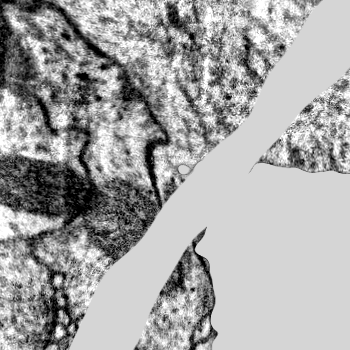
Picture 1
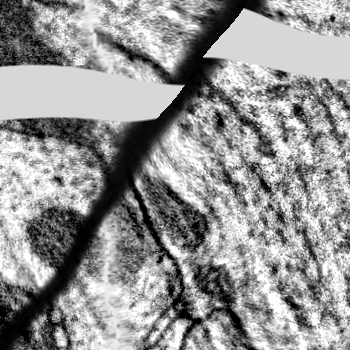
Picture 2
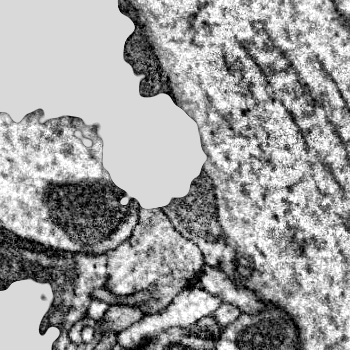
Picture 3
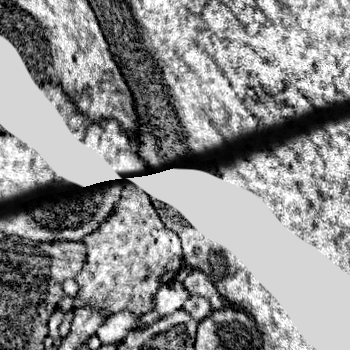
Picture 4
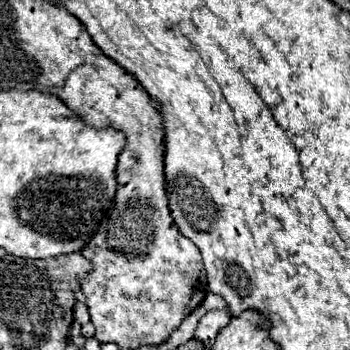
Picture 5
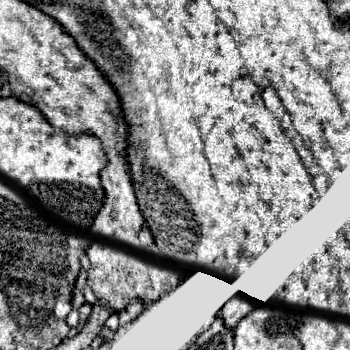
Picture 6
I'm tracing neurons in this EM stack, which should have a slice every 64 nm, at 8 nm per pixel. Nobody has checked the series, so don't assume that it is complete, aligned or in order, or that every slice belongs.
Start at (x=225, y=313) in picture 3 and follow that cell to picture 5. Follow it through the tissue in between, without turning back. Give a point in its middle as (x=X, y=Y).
(x=209, y=327)

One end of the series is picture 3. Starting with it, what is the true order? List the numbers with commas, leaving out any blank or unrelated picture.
3, 4, 6, 5, 2, 1

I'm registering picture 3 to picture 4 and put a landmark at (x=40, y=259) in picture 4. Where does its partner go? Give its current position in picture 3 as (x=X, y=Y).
(x=63, y=268)

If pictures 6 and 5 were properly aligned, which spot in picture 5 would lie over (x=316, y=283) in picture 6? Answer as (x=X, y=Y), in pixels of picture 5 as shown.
(x=304, y=262)

